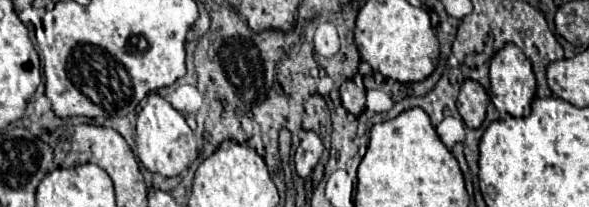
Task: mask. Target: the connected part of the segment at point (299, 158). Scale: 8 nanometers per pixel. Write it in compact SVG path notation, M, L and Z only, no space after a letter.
M303 130L299 138L301 138L301 144L295 152L295 170L297 170L299 178L307 180L323 154L323 144L315 132Z

